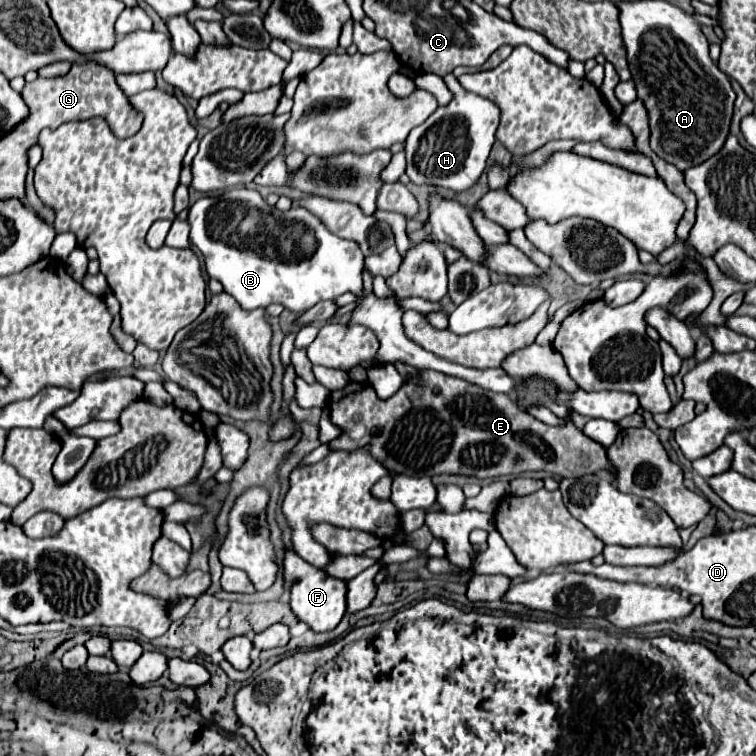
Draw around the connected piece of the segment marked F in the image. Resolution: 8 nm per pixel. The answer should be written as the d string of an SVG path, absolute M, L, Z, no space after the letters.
M288 550L284 558L284 578L290 590L290 606L298 620L306 622L314 632L334 630L346 612L346 582L328 578L320 568L308 566L296 552Z

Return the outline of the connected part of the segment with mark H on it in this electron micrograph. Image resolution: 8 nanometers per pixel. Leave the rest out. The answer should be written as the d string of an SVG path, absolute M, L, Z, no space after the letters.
M452 74L444 76L444 82L452 92L452 100L410 132L406 140L406 174L414 184L462 192L470 188L486 168L486 160L494 144L494 132L500 122L500 108L488 98L466 92Z

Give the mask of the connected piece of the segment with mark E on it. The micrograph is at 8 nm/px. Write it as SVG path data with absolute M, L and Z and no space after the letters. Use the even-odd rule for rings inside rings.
M424 370L420 374L420 382L404 382L402 388L388 400L380 400L374 392L374 388L370 384L364 384L364 382L348 382L342 390L336 390L332 392L332 398L330 398L330 416L332 416L332 422L342 430L342 434L338 438L334 438L330 442L330 448L332 450L346 450L346 452L354 452L358 448L364 448L364 446L370 446L370 454L374 460L378 460L384 468L388 470L394 470L394 472L400 472L400 474L408 474L408 476L416 476L416 474L428 474L428 476L434 476L434 474L468 474L468 476L476 476L476 478L498 478L498 476L506 476L506 474L520 474L520 472L526 472L526 470L544 470L548 474L560 474L564 478L580 478L584 474L594 474L594 472L600 472L600 470L608 470L612 472L612 466L608 466L608 458L606 458L606 450L604 446L600 446L598 442L590 440L586 434L582 434L582 430L578 430L574 426L574 422L568 418L564 418L564 424L562 426L548 426L540 420L536 420L534 416L530 416L528 412L520 410L516 406L514 400L510 400L510 396L506 394L492 394L488 390L480 390L478 386L472 386L470 382L464 382L460 378L448 378L446 374L436 374L432 370ZM354 424L364 424L368 428L368 434L360 440L360 442L354 442L348 438L348 432L352 430Z

